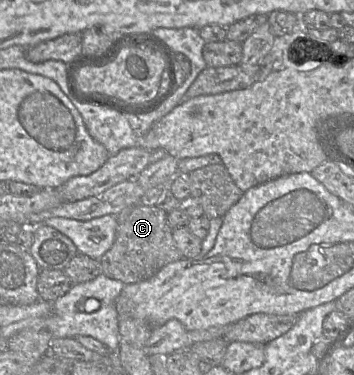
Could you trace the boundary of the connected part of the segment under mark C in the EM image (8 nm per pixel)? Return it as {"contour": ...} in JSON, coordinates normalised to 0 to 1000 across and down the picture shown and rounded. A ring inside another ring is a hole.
{"contour":[[[395,541],[342,584],[322,651],[285,685],[282,707],[294,733],[367,757],[424,741],[463,707],[511,688],[489,637],[489,611],[472,592],[472,565],[444,547]]]}

